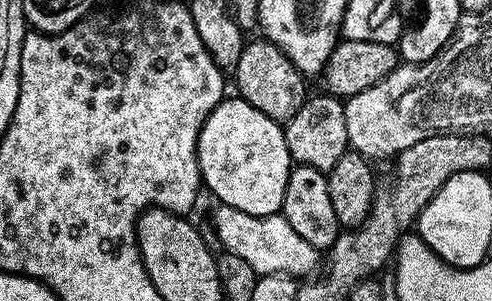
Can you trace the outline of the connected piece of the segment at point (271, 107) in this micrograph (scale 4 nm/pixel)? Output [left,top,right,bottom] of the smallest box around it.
[232,37,308,125]

